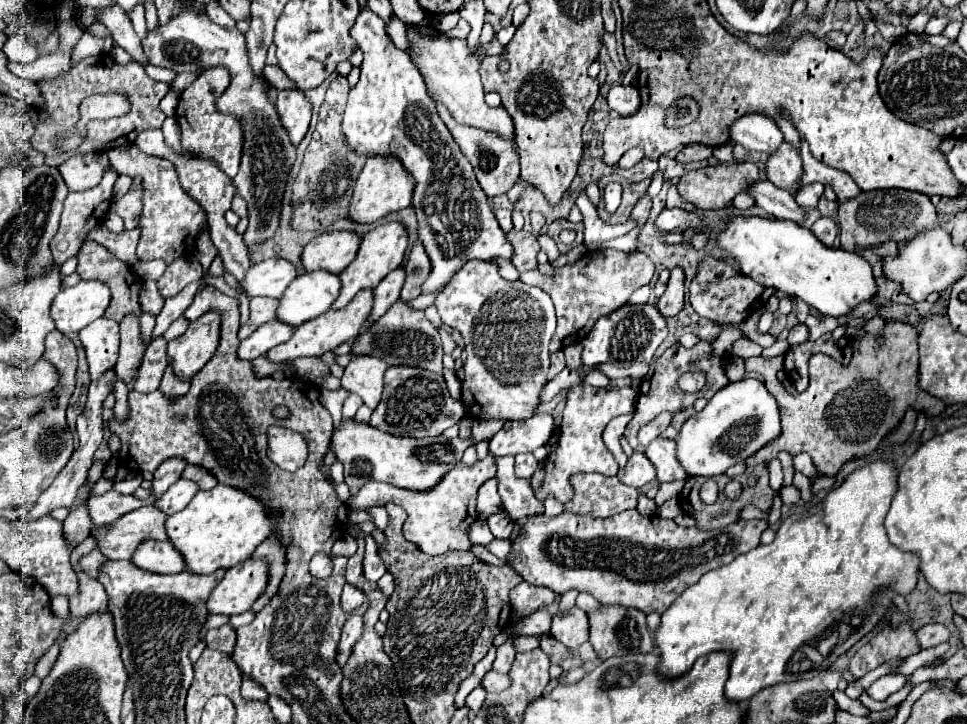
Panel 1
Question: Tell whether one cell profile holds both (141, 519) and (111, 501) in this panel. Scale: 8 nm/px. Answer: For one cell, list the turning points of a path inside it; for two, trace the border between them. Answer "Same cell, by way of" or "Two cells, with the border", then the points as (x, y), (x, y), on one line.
Two cells, with the border (93, 525), (107, 526), (109, 523), (114, 523), (117, 519), (122, 518), (122, 516), (154, 502)

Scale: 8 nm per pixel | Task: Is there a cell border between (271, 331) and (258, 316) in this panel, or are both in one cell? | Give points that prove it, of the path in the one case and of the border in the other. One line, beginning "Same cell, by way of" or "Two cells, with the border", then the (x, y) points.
Two cells, with the border (241, 341), (251, 336), (258, 329), (258, 326), (276, 319)

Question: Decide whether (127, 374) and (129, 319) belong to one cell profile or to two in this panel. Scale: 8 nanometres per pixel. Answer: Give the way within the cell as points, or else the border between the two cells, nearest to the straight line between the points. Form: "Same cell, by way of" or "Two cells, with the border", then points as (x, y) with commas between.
Same cell, by way of (125, 347)

